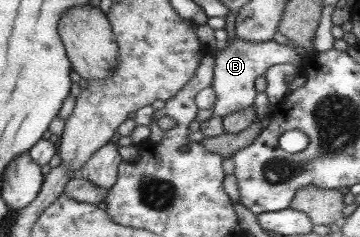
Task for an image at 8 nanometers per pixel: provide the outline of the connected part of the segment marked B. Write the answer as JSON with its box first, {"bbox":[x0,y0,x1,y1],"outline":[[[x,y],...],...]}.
{"bbox":[210,30,302,118],"outline":[[[231,30],[229,33],[227,45],[214,54],[213,78],[210,86],[215,94],[212,114],[220,118],[232,112],[244,110],[253,104],[252,100],[257,93],[254,90],[254,80],[256,77],[263,76],[268,67],[291,61],[298,66],[302,59],[296,55],[290,45],[278,44],[273,40],[260,43],[238,40],[232,35]]]}

